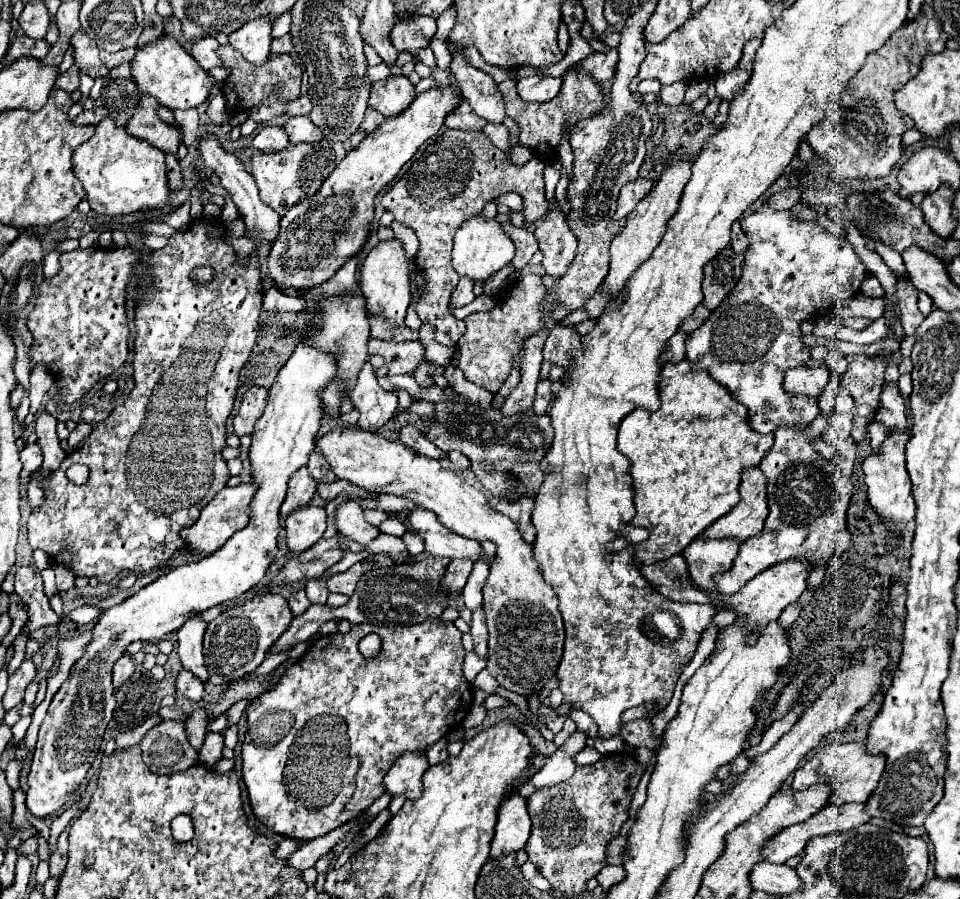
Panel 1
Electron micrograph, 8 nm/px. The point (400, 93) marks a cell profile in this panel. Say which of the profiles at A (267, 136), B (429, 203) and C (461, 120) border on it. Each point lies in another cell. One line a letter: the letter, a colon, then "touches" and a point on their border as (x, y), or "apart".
A: apart
B: apart
C: apart

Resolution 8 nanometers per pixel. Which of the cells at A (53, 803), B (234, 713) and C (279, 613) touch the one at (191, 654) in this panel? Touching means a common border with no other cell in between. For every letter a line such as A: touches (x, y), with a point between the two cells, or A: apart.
A: touches (187, 619)
B: apart
C: touches (202, 652)

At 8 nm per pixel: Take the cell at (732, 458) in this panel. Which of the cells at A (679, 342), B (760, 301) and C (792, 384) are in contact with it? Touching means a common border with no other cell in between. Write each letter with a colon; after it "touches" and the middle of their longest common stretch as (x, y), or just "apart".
A: touches (673, 361)
B: touches (731, 395)
C: apart

